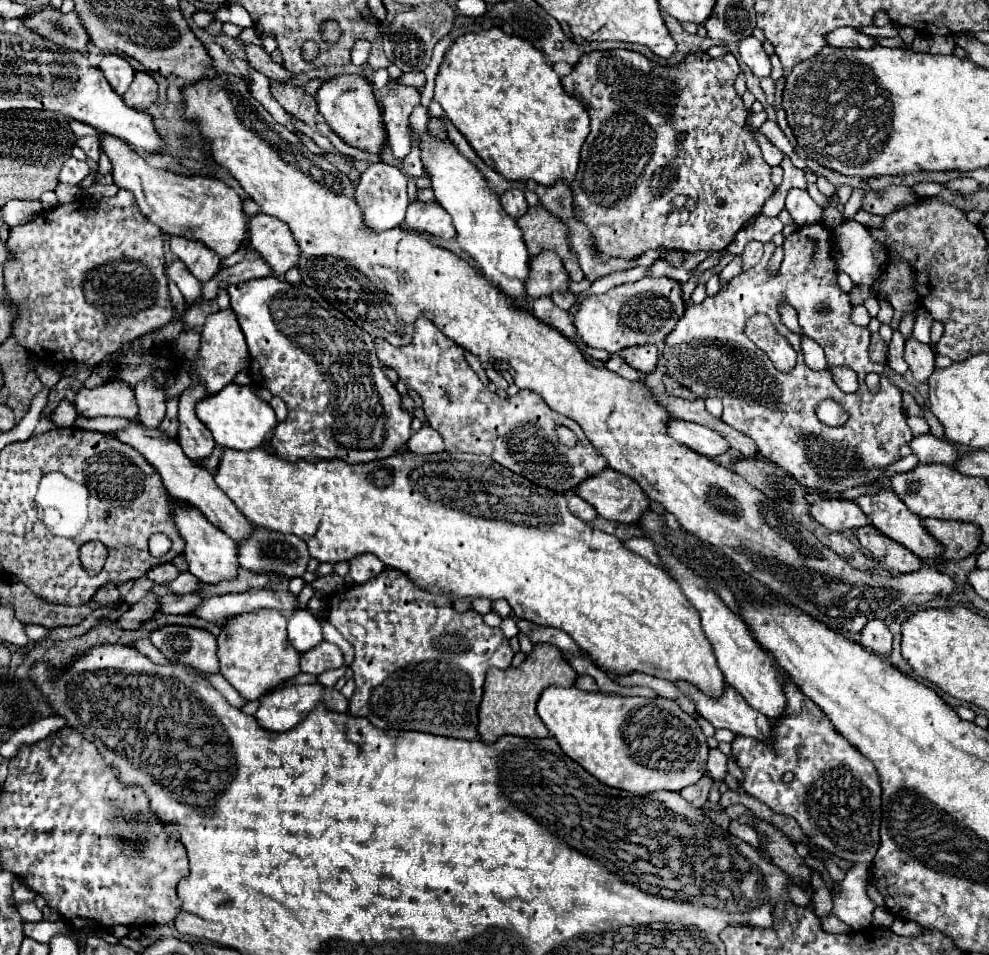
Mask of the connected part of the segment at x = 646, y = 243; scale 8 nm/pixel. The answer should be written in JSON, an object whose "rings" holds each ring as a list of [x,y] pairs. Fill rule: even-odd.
{"rings":[[[606,50],[606,52],[590,52],[580,58],[580,62],[574,66],[574,70],[562,78],[562,86],[568,94],[578,98],[588,116],[590,116],[590,134],[582,146],[582,156],[580,156],[580,166],[576,178],[570,182],[570,190],[574,196],[574,214],[578,220],[582,220],[594,242],[594,250],[602,260],[612,260],[614,256],[622,260],[632,260],[640,256],[646,250],[682,250],[682,252],[700,252],[700,250],[722,250],[726,248],[736,232],[754,216],[760,214],[762,204],[766,198],[776,190],[774,184],[770,182],[770,166],[764,162],[762,152],[752,138],[752,134],[744,128],[748,110],[744,108],[740,96],[734,92],[732,82],[740,74],[740,66],[732,54],[726,54],[724,58],[710,58],[706,52],[694,52],[686,56],[684,62],[678,66],[660,66],[650,62],[646,56],[630,50]],[[744,156],[750,156],[750,164],[742,166]]]}

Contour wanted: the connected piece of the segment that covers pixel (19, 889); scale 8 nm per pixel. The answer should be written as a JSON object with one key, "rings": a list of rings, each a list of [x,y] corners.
{"rings":[[[20,880],[14,882],[14,900],[16,900],[16,904],[20,904],[24,900],[34,900],[34,896],[36,896],[36,892],[32,892],[26,884],[22,884]]]}

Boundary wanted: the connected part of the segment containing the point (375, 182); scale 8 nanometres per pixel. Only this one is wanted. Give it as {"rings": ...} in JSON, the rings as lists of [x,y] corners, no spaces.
{"rings":[[[378,162],[378,164],[370,164],[362,176],[360,176],[360,182],[356,186],[356,202],[360,206],[360,210],[364,212],[364,224],[366,228],[372,228],[374,232],[384,232],[384,230],[390,230],[390,228],[396,228],[404,222],[404,214],[406,214],[406,208],[408,208],[408,196],[406,196],[406,186],[408,186],[408,176],[394,168],[394,166],[388,166],[384,162]]]}

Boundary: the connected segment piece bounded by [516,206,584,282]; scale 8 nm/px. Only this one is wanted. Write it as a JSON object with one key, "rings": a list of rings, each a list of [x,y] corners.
{"rings":[[[528,208],[528,212],[516,220],[522,234],[526,248],[530,256],[538,256],[544,250],[552,250],[560,256],[564,268],[570,272],[570,278],[580,282],[584,278],[584,272],[578,264],[578,258],[574,252],[570,252],[570,246],[566,242],[568,228],[546,208]]]}

